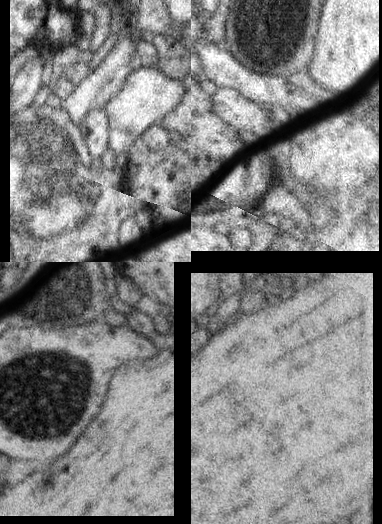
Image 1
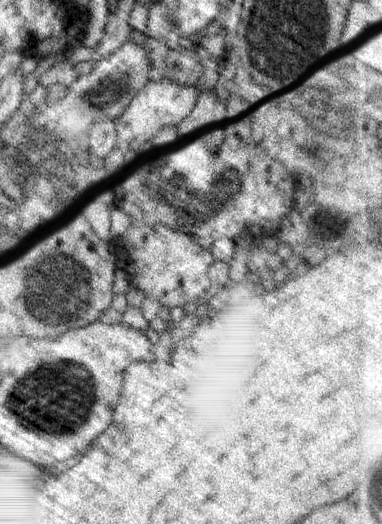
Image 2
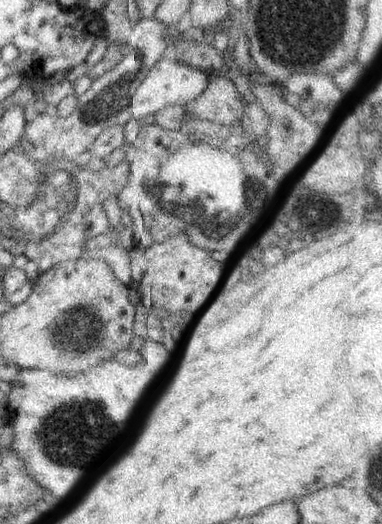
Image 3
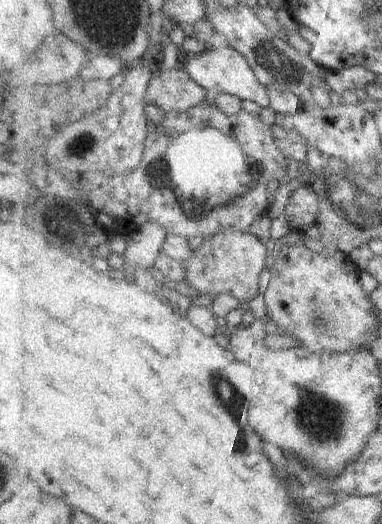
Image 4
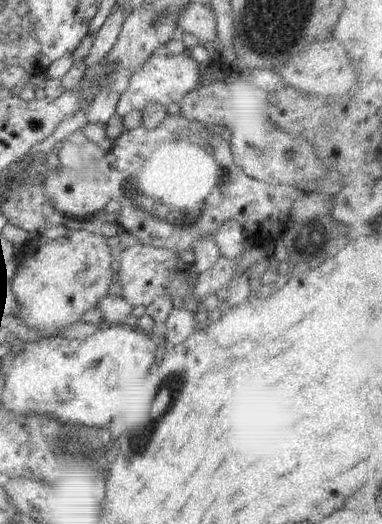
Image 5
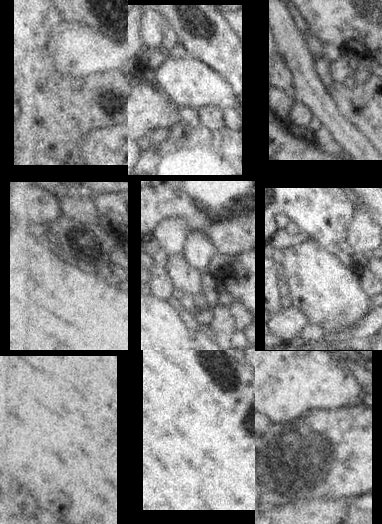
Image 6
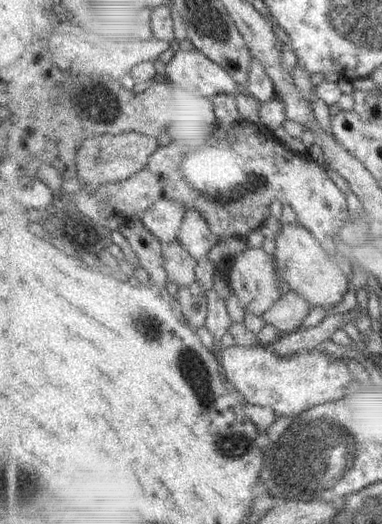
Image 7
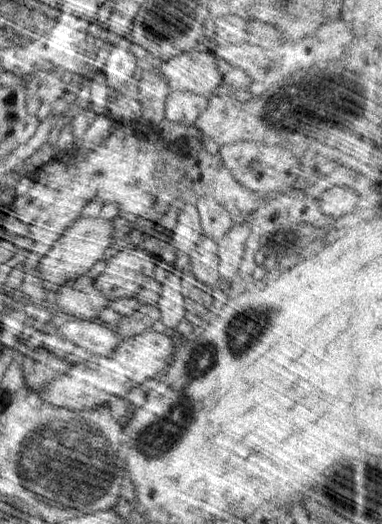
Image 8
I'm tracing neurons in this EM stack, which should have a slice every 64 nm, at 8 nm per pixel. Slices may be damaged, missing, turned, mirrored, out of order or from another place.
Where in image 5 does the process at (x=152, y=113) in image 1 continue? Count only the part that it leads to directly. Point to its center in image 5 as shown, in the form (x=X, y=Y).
(x=163, y=80)

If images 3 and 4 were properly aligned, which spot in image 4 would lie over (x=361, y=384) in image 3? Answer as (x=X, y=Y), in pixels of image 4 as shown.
(x=10, y=396)

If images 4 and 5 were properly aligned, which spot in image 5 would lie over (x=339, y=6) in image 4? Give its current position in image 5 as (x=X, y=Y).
(x=37, y=4)

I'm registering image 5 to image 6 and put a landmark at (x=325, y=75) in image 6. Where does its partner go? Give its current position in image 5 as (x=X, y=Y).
(x=67, y=94)

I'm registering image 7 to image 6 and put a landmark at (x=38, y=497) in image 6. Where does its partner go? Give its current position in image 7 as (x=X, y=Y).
(x=44, y=492)

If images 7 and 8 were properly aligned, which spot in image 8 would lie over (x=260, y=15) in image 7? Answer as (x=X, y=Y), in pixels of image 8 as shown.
(x=114, y=4)

